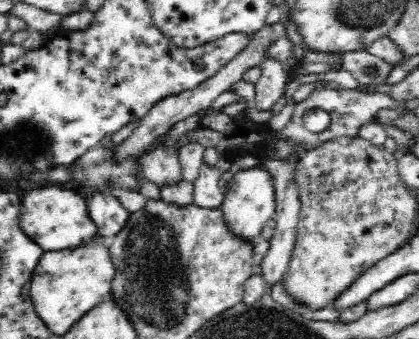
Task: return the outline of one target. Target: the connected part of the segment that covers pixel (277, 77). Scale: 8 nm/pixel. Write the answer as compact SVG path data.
M265 59L260 64L262 75L254 84L256 97L251 106L257 110L271 110L281 95L285 86L285 69L283 63L273 59Z

